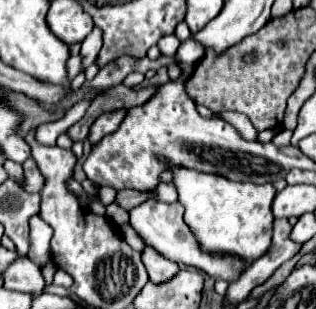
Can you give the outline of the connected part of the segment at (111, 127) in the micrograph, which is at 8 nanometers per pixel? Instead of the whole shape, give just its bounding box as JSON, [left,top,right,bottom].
[90,110,126,144]

